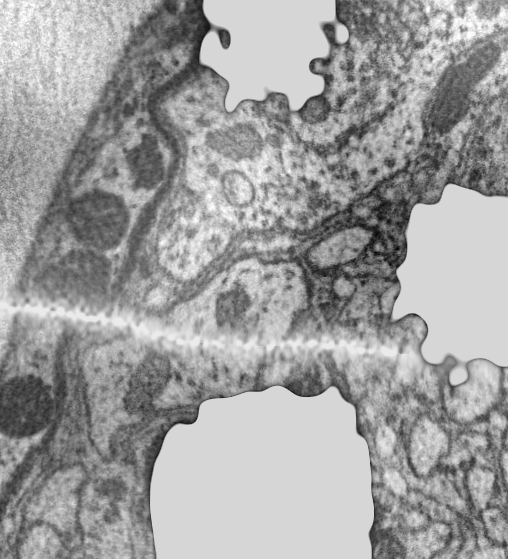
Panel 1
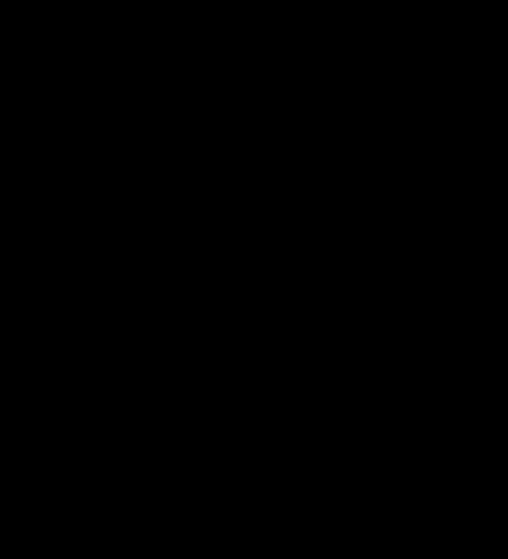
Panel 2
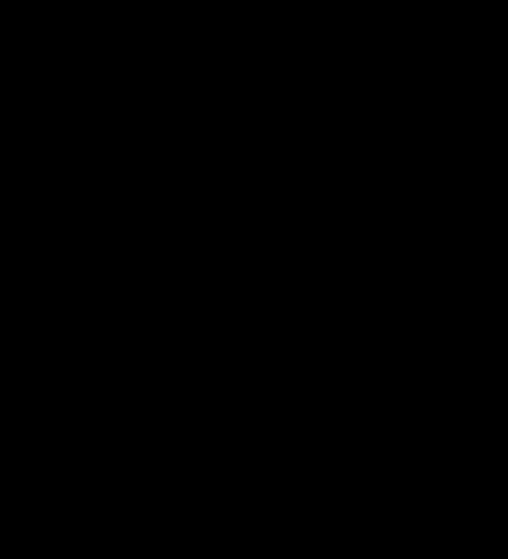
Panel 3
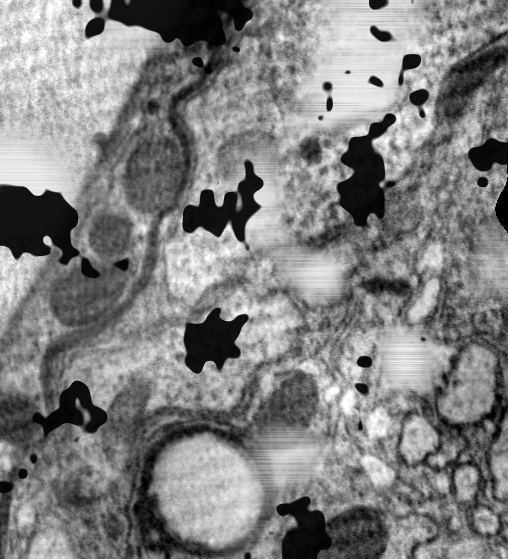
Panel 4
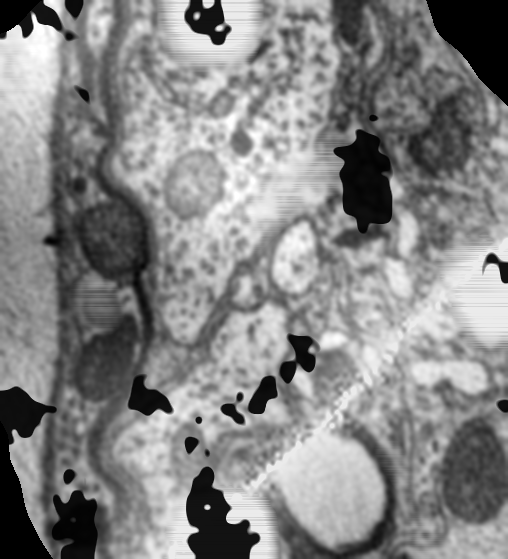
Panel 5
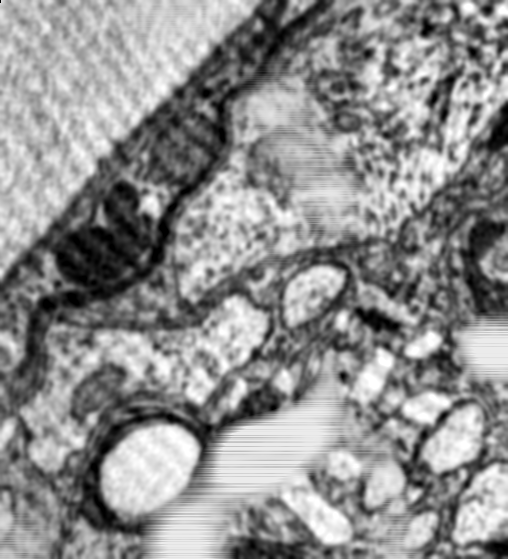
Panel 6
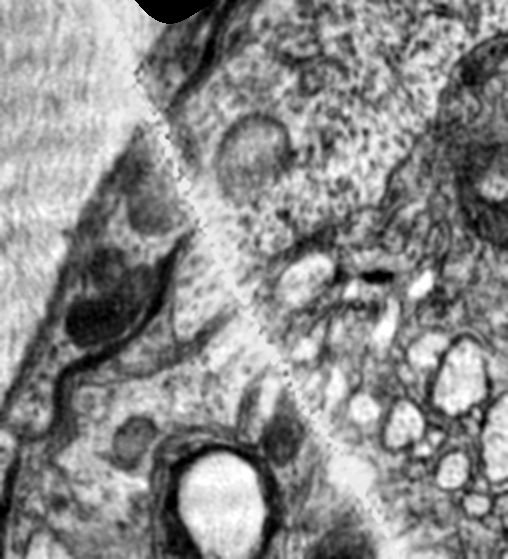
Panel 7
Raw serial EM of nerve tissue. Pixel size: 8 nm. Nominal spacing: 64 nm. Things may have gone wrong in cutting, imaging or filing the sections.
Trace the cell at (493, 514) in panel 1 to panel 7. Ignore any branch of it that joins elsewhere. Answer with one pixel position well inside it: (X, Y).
(478, 506)

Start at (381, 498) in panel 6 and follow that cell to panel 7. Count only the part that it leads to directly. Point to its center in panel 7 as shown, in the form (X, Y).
(407, 425)

